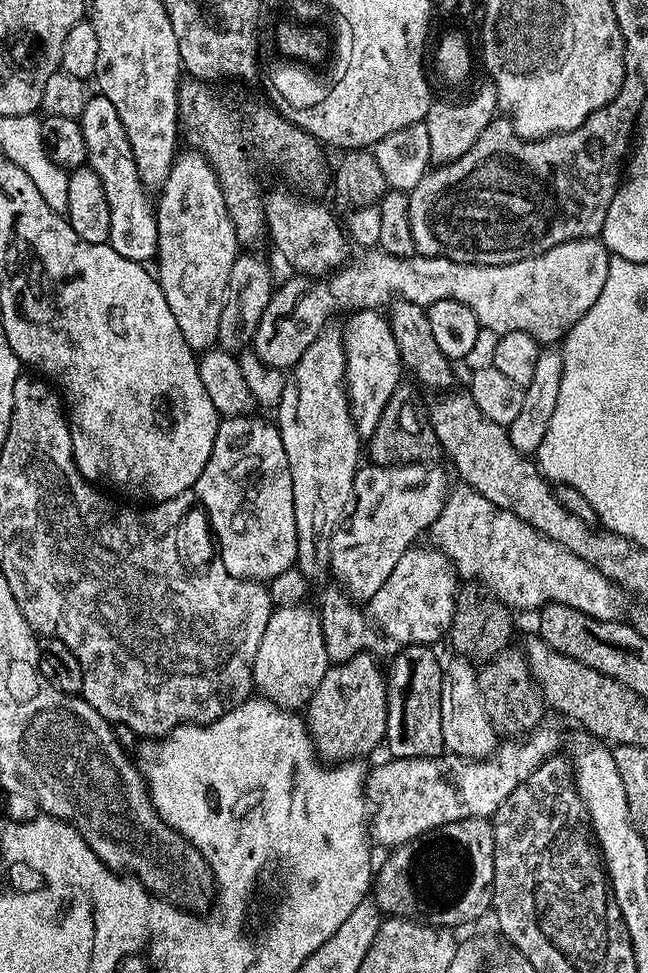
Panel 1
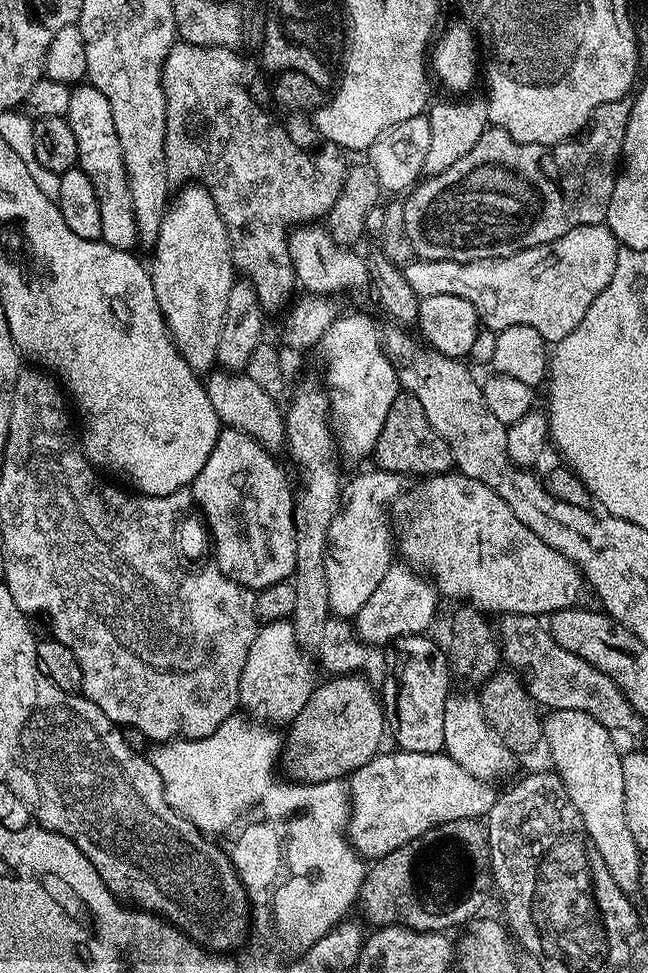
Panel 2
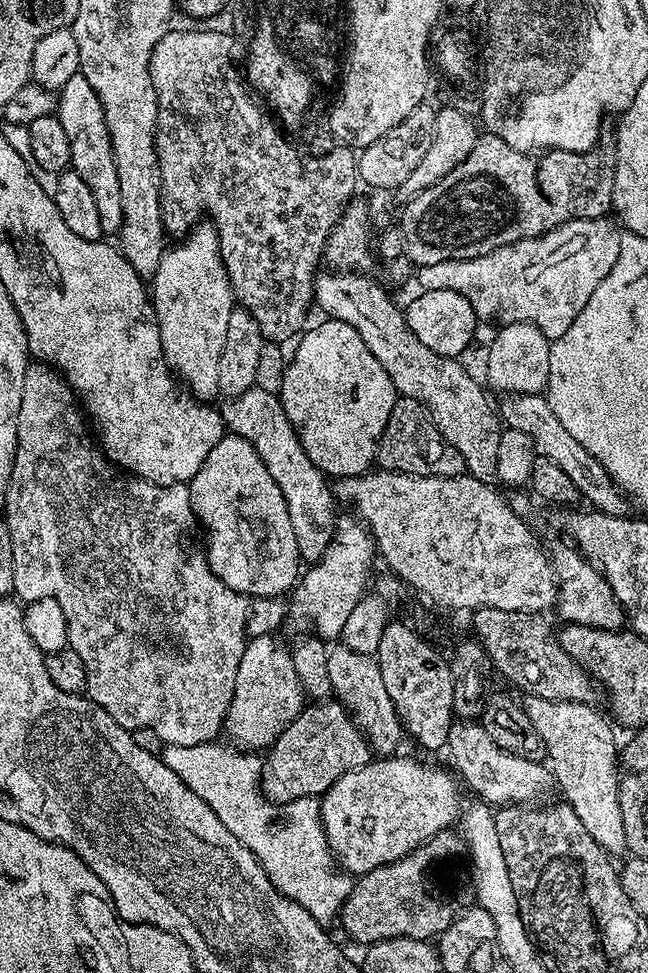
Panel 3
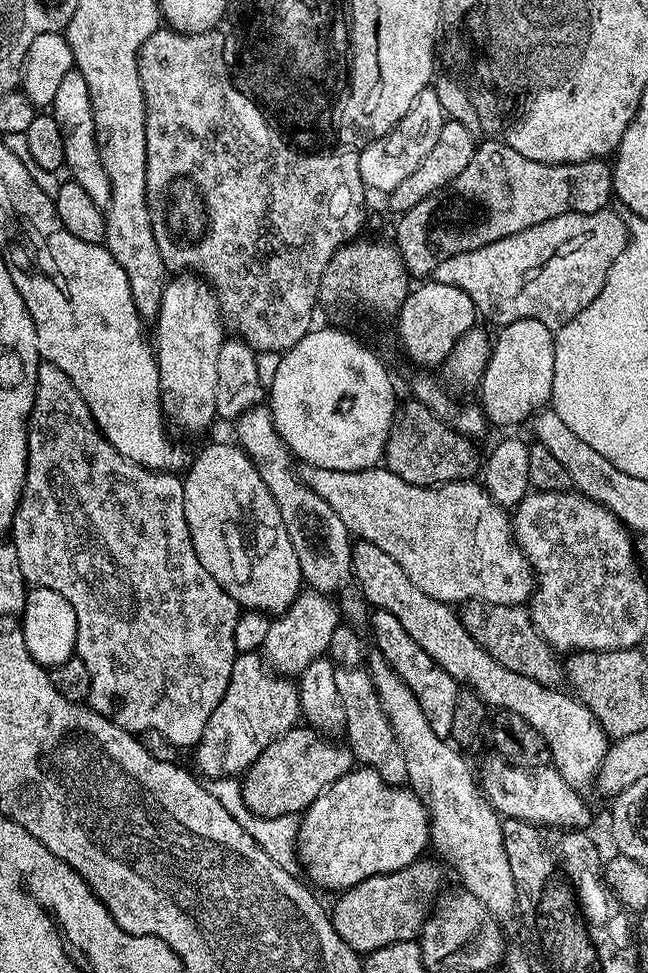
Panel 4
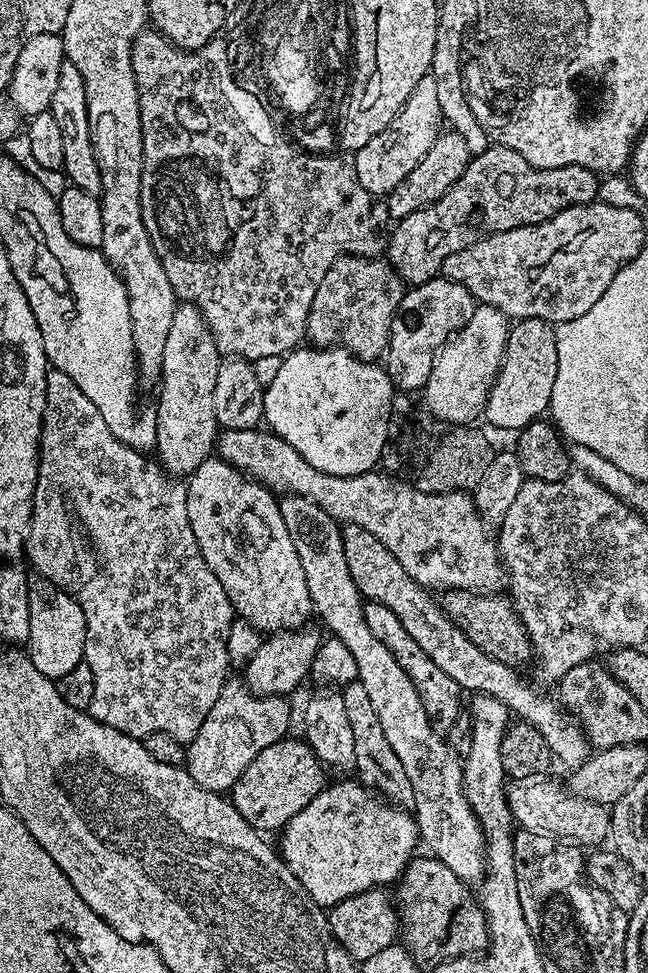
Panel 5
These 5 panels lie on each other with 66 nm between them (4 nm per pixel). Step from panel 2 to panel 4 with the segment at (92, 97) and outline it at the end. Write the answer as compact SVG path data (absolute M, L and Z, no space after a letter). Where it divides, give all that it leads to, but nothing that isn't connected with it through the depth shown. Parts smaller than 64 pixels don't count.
M73 70L66 74L66 78L62 78L62 82L58 85L58 91L54 93L54 102L50 105L50 115L58 122L58 130L62 130L64 168L68 172L67 175L76 180L78 186L82 186L82 190L86 190L86 194L90 194L94 206L107 209L112 187L110 186L110 178L106 178L106 166L102 166L102 154L96 141L96 123L92 113L90 90L86 90L86 78L82 78L80 72Z

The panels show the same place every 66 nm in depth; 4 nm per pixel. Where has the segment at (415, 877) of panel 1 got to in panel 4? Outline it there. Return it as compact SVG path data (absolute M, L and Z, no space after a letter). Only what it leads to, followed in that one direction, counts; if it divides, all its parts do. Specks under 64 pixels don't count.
M418 859L410 866L390 874L366 878L366 882L358 882L358 886L339 893L335 897L336 905L330 908L330 915L334 930L342 942L350 945L357 954L367 954L403 940L416 940L445 887L445 869L441 861L428 859Z

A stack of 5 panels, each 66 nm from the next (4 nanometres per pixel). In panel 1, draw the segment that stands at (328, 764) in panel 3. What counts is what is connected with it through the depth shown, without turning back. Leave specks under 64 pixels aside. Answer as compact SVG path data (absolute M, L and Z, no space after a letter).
M363 652L341 664L332 664L326 670L322 682L318 682L318 690L310 698L306 706L306 727L312 736L312 746L316 755L324 762L343 762L365 758L376 747L385 743L386 718L388 717L388 682L385 669L375 655Z

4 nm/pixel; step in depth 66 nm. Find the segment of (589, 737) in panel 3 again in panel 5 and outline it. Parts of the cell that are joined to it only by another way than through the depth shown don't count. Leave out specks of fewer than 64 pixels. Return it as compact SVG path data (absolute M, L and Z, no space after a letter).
M344 524L341 527L342 546L346 554L346 566L350 569L350 578L354 578L354 586L360 591L361 597L365 601L373 604L386 606L386 610L391 610L398 617L398 622L402 622L406 634L422 646L426 658L438 666L450 678L454 678L456 685L468 694L479 694L482 696L492 696L498 702L502 702L521 721L538 730L542 738L550 746L553 757L565 764L568 770L576 768L581 762L587 760L590 755L590 745L584 737L584 729L576 723L575 719L569 717L563 707L555 699L543 696L540 692L535 692L522 677L517 669L511 664L503 664L490 654L486 654L466 634L460 630L445 614L440 607L440 601L429 589L406 574L402 570L402 562L370 534L370 530L362 530L353 524Z

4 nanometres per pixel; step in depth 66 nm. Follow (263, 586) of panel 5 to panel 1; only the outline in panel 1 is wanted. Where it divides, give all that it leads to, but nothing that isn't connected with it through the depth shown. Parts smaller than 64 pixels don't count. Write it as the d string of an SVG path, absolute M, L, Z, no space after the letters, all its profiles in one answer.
M256 414L246 416L230 416L221 419L218 426L218 434L214 438L214 450L210 450L210 458L202 470L202 474L196 479L194 489L197 500L200 501L201 508L208 514L208 523L212 530L212 535L218 541L218 555L220 561L226 566L230 574L234 574L243 580L258 580L269 582L278 574L293 567L296 563L296 527L294 526L294 482L290 478L290 462L286 462L286 446L282 446L280 429L275 423L259 420Z

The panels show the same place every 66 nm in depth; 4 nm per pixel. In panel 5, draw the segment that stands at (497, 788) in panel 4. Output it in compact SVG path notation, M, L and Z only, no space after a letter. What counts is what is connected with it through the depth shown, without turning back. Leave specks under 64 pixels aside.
M531 776L530 778L526 778L525 780L512 780L511 783L507 785L506 791L508 793L508 805L510 806L510 810L512 811L512 819L515 821L517 825L525 832L544 832L547 836L555 836L559 839L569 841L574 844L578 844L581 846L589 846L588 844L596 844L592 846L600 846L600 844L609 839L610 836L610 812L605 805L595 804L594 802L586 802L582 798L578 798L574 793L568 791L567 787L563 783L560 784L556 780L548 780L549 778L545 778L544 776Z

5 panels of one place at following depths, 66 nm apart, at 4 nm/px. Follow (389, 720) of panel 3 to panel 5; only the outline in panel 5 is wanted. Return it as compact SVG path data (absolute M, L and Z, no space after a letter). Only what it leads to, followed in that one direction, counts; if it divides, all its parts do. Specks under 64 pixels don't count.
M353 682L343 685L342 691L346 702L346 719L350 721L350 730L354 730L354 772L359 783L369 790L375 790L383 799L397 806L411 805L410 778L406 778L406 769L402 767L402 762L398 762L398 754L394 754L390 742L386 742L386 734L382 734L378 714L374 711L366 689L358 682Z

